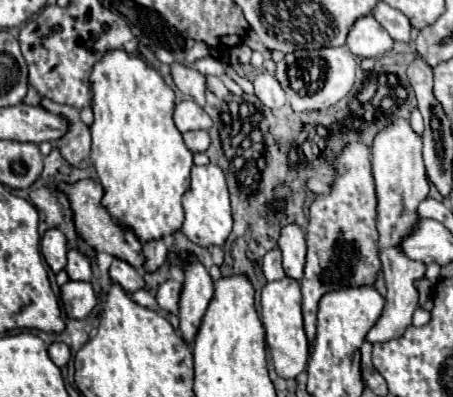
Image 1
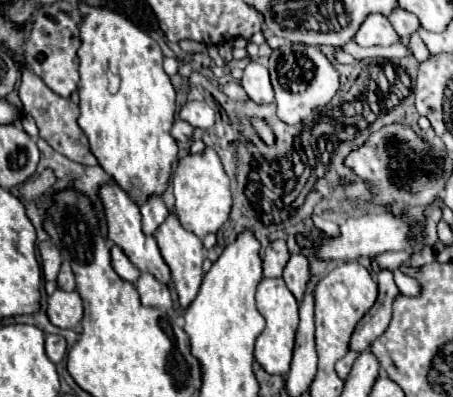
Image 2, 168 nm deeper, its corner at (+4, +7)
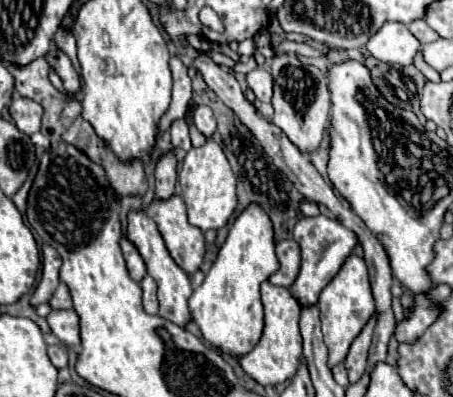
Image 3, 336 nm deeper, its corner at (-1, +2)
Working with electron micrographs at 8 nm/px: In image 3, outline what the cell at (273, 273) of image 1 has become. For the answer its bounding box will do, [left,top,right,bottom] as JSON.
[269,239,301,287]

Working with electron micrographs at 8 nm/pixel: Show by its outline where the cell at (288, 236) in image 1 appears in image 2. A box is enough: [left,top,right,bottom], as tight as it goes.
[284,254,310,302]

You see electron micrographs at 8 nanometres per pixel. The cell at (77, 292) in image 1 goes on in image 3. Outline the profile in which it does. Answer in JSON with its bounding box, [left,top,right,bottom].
[47,309,81,349]

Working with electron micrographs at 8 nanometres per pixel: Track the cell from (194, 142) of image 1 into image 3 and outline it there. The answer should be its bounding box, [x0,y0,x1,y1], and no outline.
[171,119,191,149]

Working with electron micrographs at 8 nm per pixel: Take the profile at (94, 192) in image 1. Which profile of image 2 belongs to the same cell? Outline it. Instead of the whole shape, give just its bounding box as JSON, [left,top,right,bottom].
[98,184,170,284]

